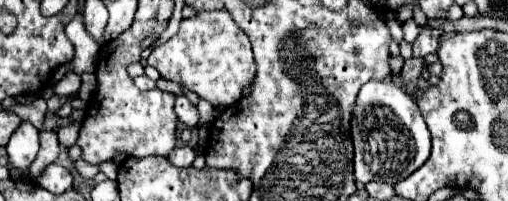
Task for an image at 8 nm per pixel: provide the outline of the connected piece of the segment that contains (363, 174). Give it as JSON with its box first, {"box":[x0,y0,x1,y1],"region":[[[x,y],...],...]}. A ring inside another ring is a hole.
{"box":[351,77,431,183],"region":[[[391,77],[389,81],[369,81],[359,91],[357,103],[355,103],[355,119],[351,121],[351,137],[355,145],[355,177],[361,183],[379,181],[379,183],[399,183],[405,177],[409,177],[413,171],[417,171],[429,157],[431,151],[431,135],[423,121],[423,115],[419,113],[419,107],[415,101],[393,85]]]}

